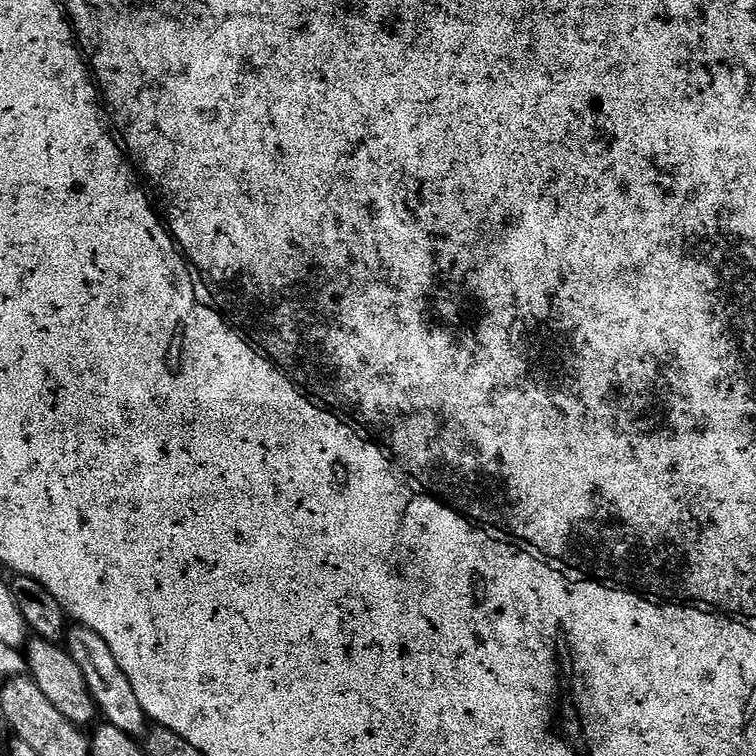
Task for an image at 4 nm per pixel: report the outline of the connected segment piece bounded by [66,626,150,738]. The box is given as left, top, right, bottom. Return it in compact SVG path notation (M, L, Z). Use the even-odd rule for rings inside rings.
M72 626L68 630L66 647L74 662L78 662L78 667L82 669L99 715L107 723L118 726L118 730L122 730L127 736L143 737L150 724L149 718L142 710L142 702L138 702L138 694L134 694L134 686L130 686L130 678L122 674L122 666L118 666L114 654L110 654L110 646L106 646L106 642L94 630Z

